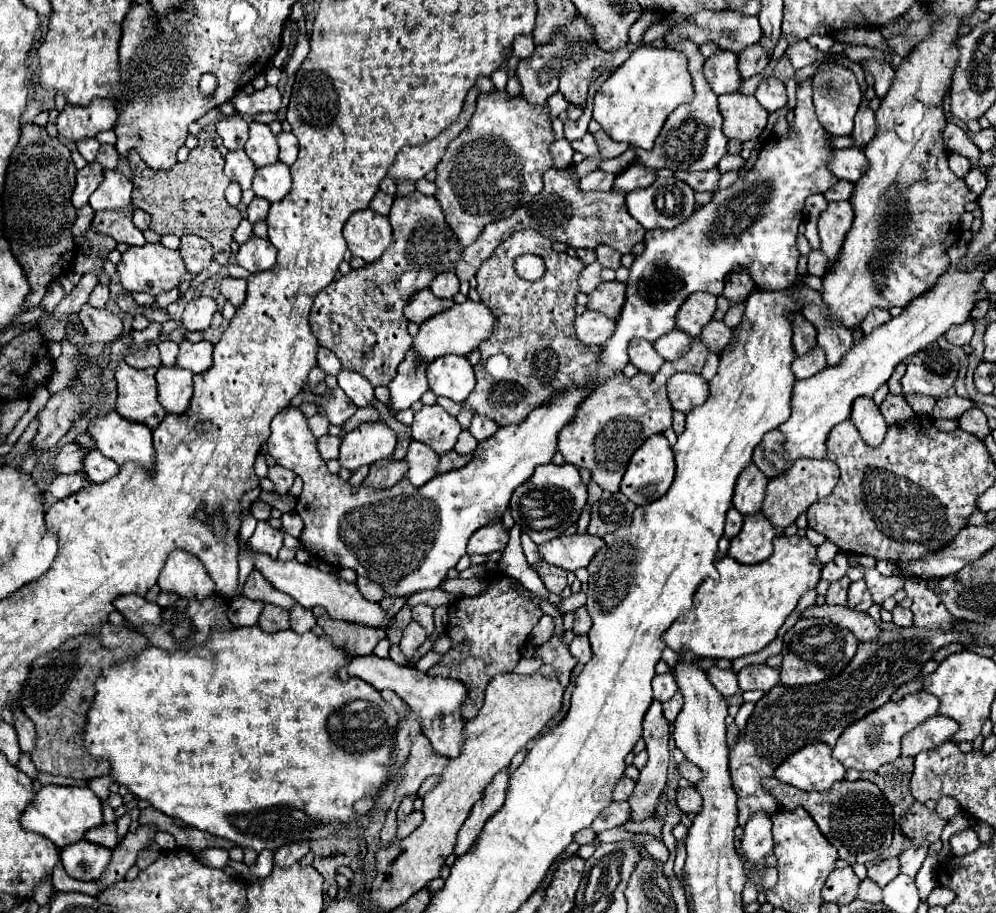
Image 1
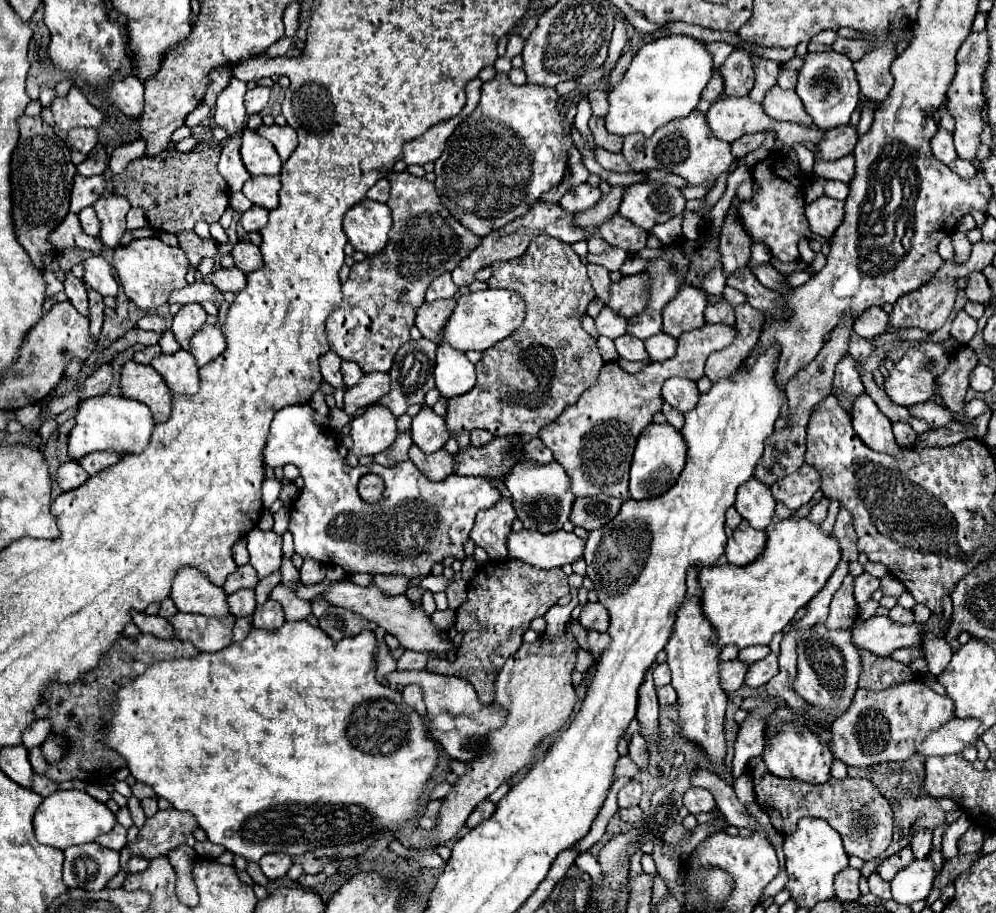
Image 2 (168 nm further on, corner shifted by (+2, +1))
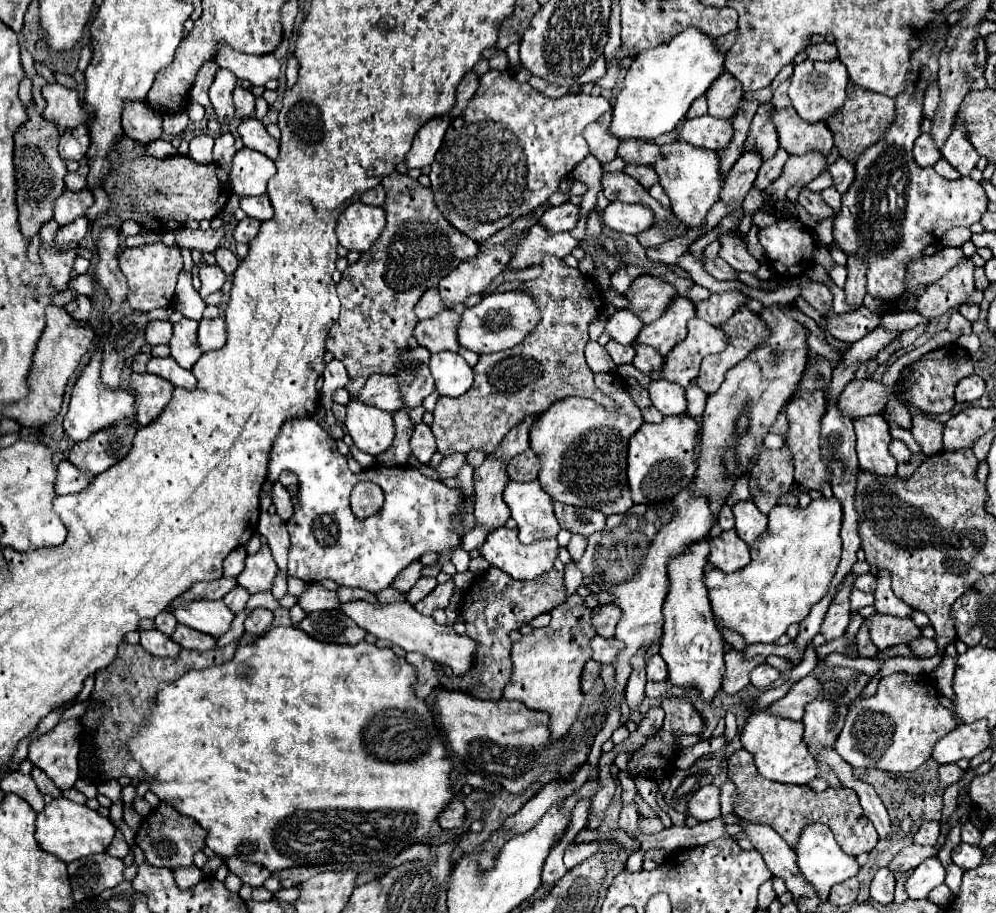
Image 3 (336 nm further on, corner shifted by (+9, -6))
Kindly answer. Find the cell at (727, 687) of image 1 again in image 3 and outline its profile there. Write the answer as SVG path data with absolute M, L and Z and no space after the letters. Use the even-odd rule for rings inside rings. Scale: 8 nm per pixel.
M731 649L725 653L725 665L727 671L723 675L723 691L727 695L735 695L739 693L743 687L749 685L749 673L753 667L757 667L759 663L765 663L765 657L753 657L753 659L745 659L739 651Z

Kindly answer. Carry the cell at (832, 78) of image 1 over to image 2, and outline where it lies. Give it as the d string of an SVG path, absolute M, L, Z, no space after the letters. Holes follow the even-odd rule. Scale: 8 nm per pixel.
M834 50L806 54L804 64L798 72L796 94L804 102L804 108L812 116L814 124L820 126L822 130L830 130L830 128L848 124L850 114L858 106L858 96L860 96L860 88L858 88L850 58L846 54L838 54Z

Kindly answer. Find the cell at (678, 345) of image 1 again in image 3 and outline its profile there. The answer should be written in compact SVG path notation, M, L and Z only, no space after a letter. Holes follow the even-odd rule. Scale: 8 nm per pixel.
M635 345L637 349L637 355L633 359L633 365L645 373L645 375L651 375L651 373L657 373L661 367L663 367L663 357L659 351L655 351L653 347L649 345Z

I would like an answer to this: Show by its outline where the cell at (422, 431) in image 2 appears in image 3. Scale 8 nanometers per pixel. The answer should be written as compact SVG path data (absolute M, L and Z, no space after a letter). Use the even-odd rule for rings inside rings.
M417 423L415 425L413 435L411 435L411 449L413 449L413 455L423 465L427 465L431 461L431 455L437 451L435 449L435 437L433 437L431 429L425 423Z

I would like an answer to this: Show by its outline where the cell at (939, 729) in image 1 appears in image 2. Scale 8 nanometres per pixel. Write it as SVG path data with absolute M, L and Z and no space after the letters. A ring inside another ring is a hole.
M952 718L942 728L930 732L920 744L918 754L924 756L950 756L960 754L968 744L976 746L980 736L976 734L980 720L974 718Z

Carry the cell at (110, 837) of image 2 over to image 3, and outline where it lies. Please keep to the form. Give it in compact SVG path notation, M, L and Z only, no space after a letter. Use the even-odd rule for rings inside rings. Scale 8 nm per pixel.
M117 829L117 831L115 831L115 837L113 837L113 841L111 841L111 845L107 847L107 855L123 859L127 853L129 853L129 845L127 845L127 841L125 841L121 829Z

